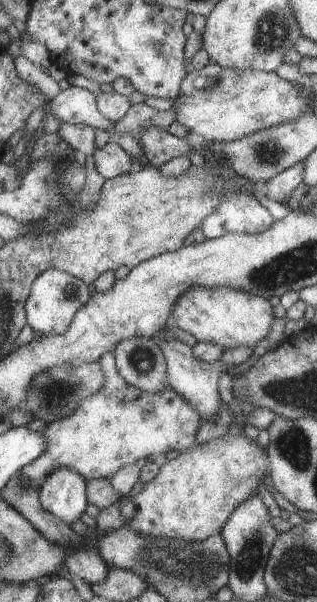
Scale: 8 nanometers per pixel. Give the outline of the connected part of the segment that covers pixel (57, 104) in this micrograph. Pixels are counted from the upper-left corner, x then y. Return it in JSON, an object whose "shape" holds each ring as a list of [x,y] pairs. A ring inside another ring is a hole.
{"shape":[[[70,86],[60,91],[49,105],[54,117],[63,123],[92,125],[108,133],[115,129],[116,124],[102,114],[97,96],[88,89]]]}

